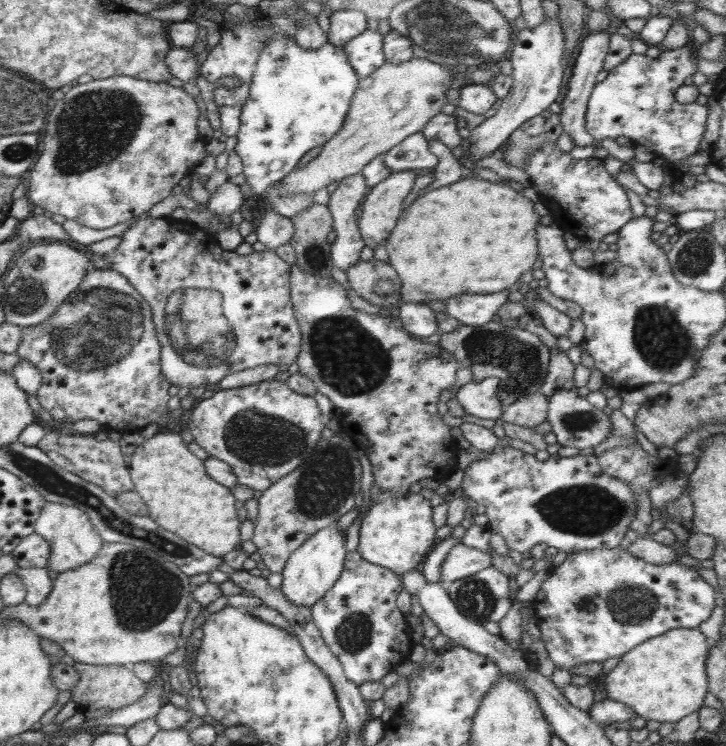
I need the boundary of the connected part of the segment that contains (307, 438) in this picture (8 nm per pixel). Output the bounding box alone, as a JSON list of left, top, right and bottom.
[188,379,325,492]

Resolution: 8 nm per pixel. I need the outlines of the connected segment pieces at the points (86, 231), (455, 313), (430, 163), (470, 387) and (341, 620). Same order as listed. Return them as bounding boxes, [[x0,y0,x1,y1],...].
[[44,212,137,245],[446,289,514,326],[382,131,438,172],[453,377,503,421],[310,550,414,685]]

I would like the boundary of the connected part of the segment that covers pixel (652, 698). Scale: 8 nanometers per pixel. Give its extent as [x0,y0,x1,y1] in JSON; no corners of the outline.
[604,629,710,723]

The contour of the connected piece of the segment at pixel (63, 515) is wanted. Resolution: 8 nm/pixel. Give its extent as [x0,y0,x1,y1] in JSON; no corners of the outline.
[34,502,103,573]

